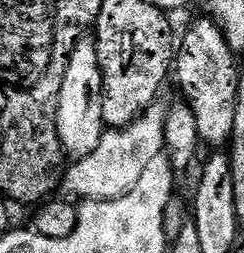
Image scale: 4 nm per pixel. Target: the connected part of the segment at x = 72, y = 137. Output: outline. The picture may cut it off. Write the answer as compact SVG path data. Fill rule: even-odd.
M96 40L79 41L70 56L63 89L59 93L56 123L61 147L73 159L91 155L95 147L99 147L101 136L107 131L103 119L103 75L99 67Z

